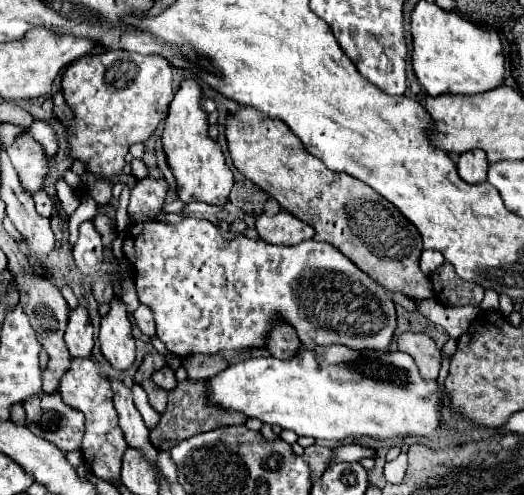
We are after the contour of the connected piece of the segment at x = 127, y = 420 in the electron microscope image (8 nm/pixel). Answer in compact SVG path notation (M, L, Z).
M112 379L112 391L114 391L114 407L118 411L120 427L126 435L128 445L140 449L144 453L144 457L156 465L158 451L152 447L152 443L148 439L150 431L144 425L144 419L132 401L132 391L118 379Z

